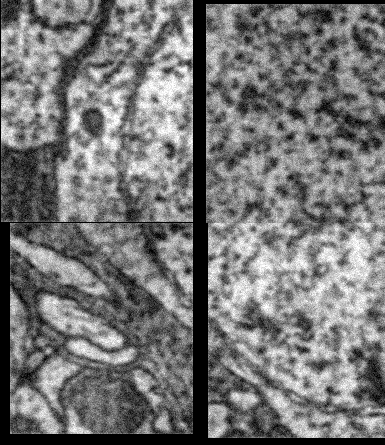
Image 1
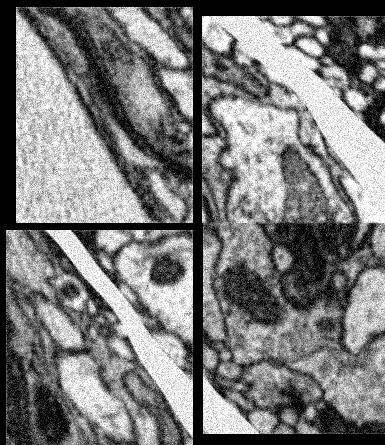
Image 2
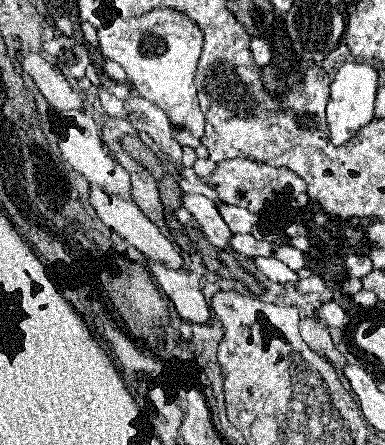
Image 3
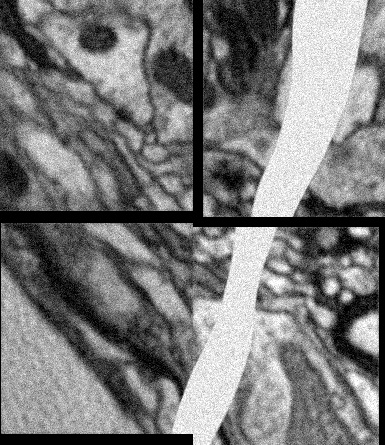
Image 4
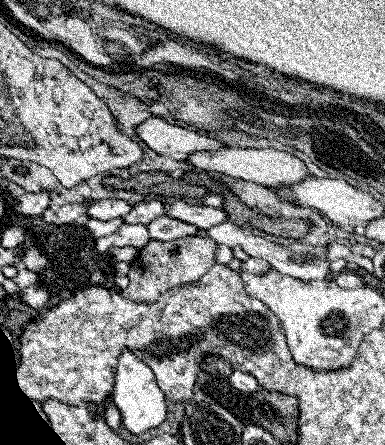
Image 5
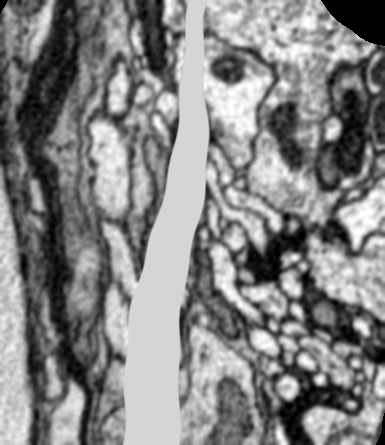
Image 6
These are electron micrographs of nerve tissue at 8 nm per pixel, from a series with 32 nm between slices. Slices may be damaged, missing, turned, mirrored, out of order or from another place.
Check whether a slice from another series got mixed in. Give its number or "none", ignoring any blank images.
1

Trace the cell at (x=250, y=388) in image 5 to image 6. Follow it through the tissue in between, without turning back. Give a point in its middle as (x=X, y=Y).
(x=334, y=128)

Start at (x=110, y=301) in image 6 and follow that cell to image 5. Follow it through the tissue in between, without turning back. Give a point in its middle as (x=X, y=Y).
(x=167, y=140)

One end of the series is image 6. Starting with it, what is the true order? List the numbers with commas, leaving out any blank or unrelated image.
6, 4, 2, 3, 5

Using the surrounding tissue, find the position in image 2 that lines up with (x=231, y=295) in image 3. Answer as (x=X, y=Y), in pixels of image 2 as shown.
(x=228, y=98)

